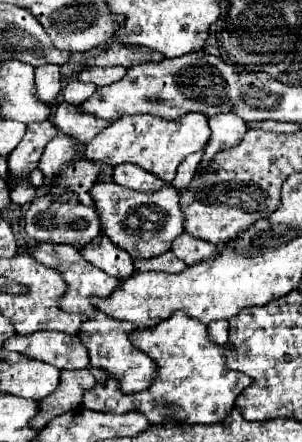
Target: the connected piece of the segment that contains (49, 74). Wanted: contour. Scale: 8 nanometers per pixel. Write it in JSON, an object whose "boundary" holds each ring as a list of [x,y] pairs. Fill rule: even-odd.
{"boundary":[[[45,64],[35,68],[35,96],[53,106],[57,94],[61,90],[61,78],[59,78],[59,66]]]}

